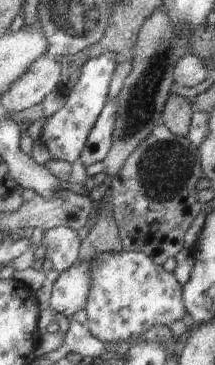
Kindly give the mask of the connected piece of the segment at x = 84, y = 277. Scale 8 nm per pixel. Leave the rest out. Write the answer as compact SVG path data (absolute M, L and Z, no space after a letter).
M91 261L73 264L67 270L60 272L53 283L48 305L57 314L64 314L70 322L86 307L91 286L89 262Z

